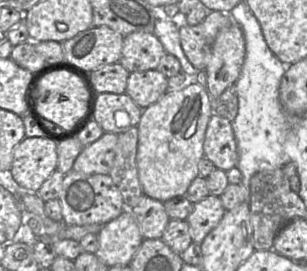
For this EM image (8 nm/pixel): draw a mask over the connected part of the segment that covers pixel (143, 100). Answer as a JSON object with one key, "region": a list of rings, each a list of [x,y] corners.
{"region":[[[154,69],[130,73],[125,93],[141,109],[145,109],[156,103],[167,91],[168,78]]]}

